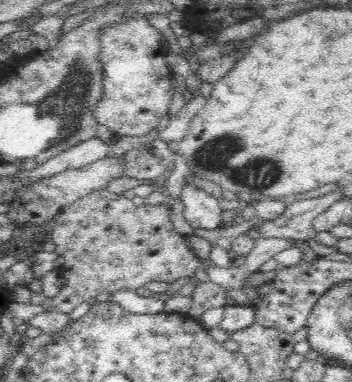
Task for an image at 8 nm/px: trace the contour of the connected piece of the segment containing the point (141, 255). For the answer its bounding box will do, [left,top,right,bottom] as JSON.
[42,188,200,314]

